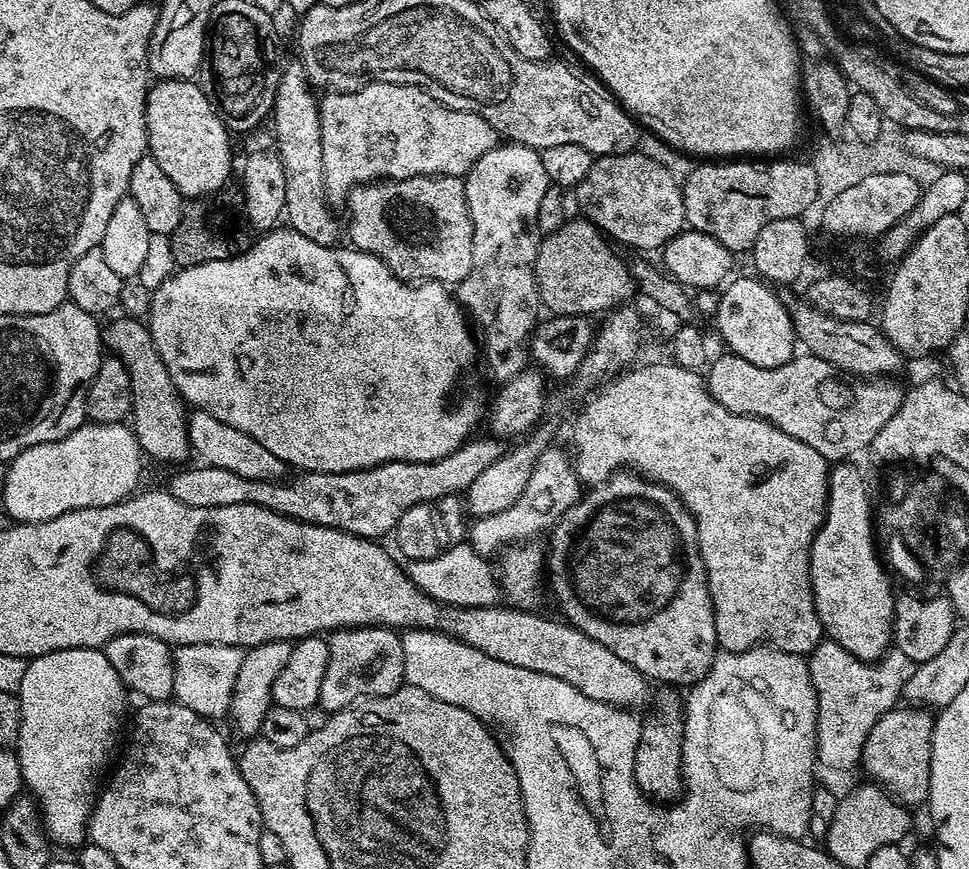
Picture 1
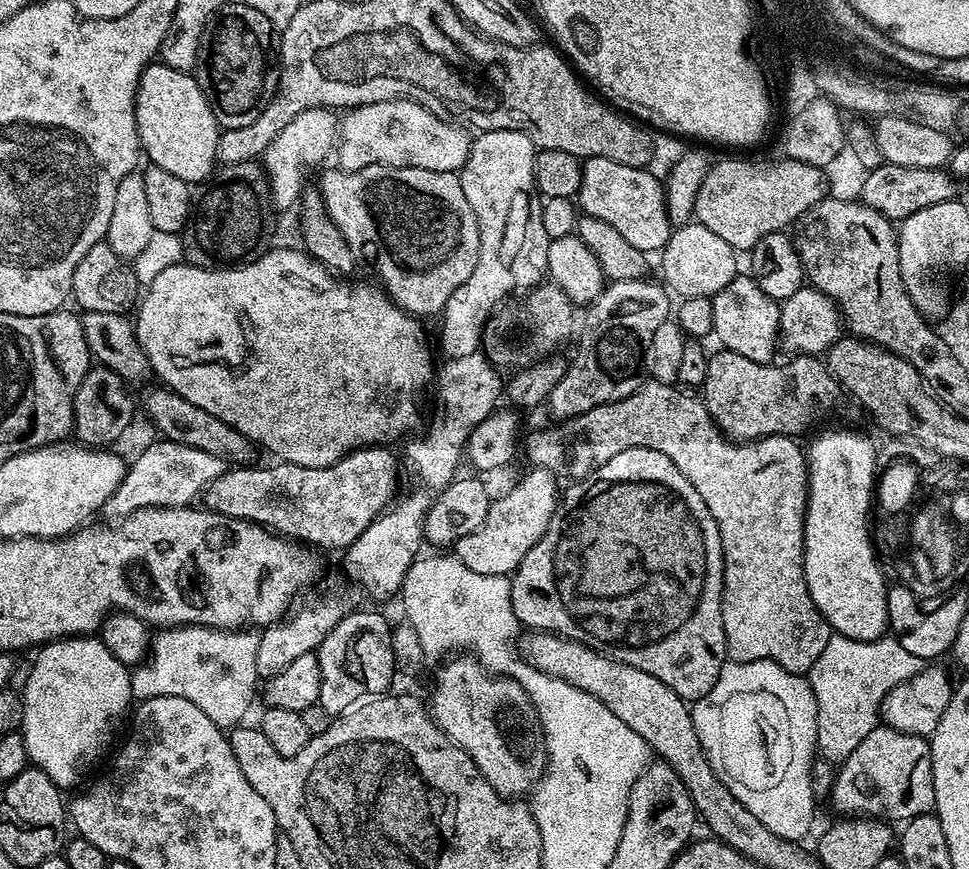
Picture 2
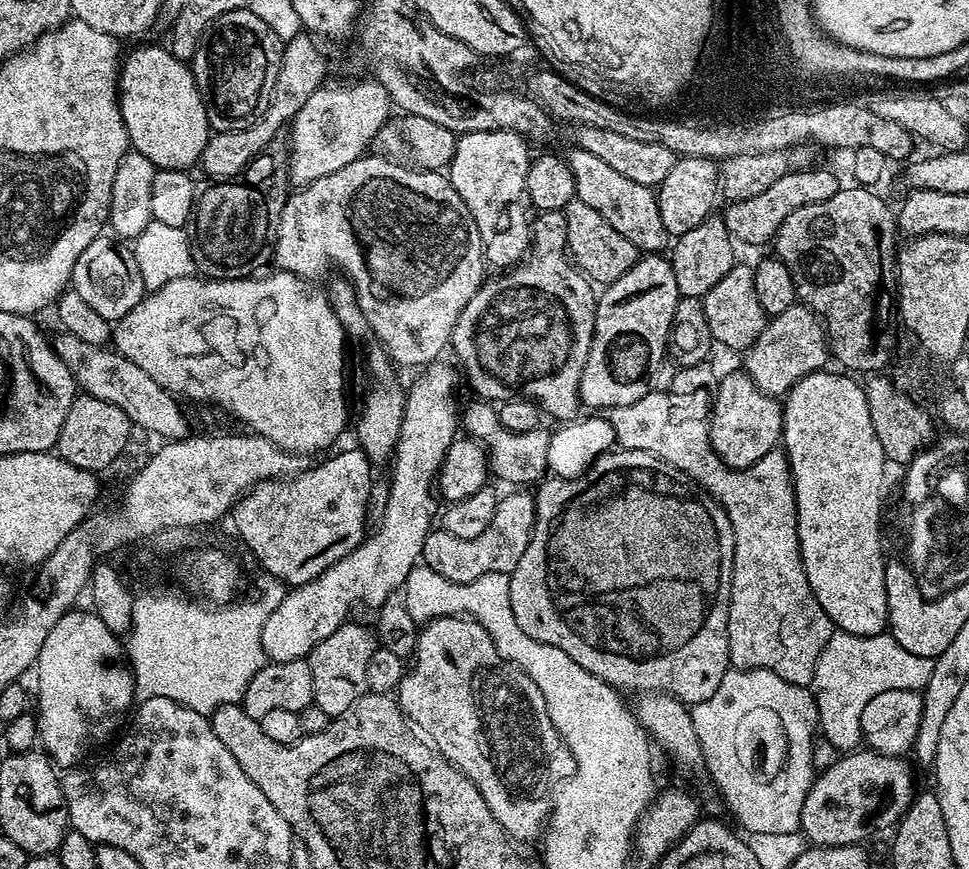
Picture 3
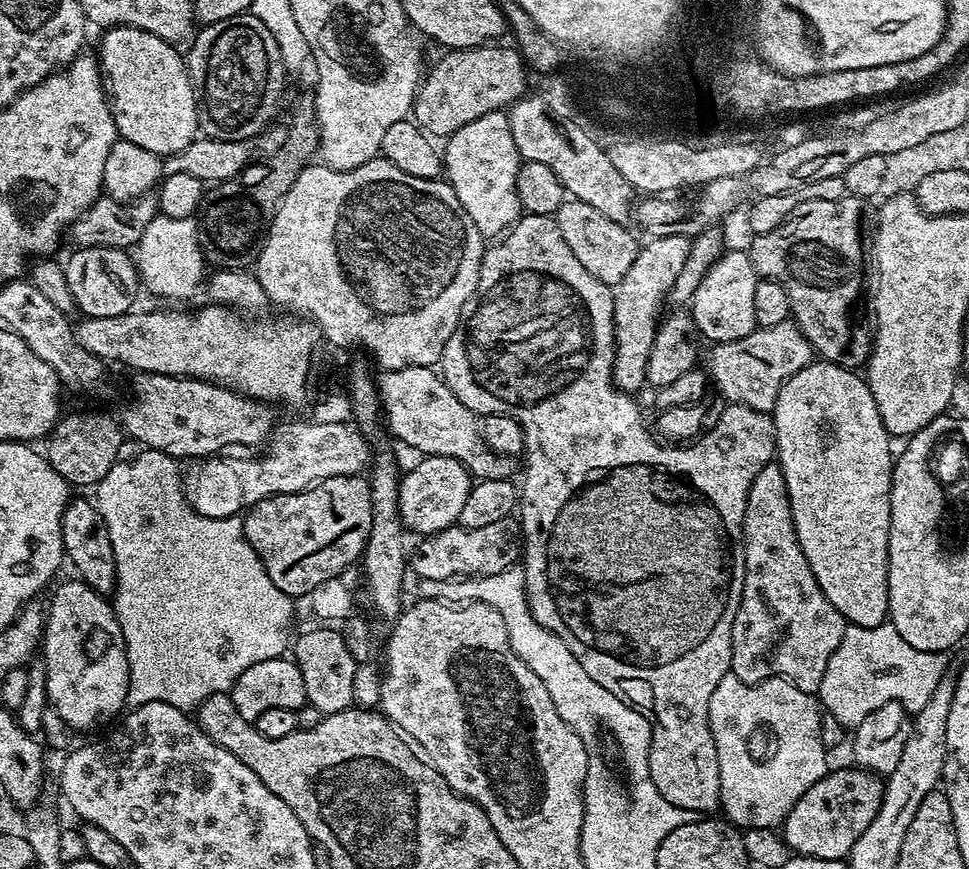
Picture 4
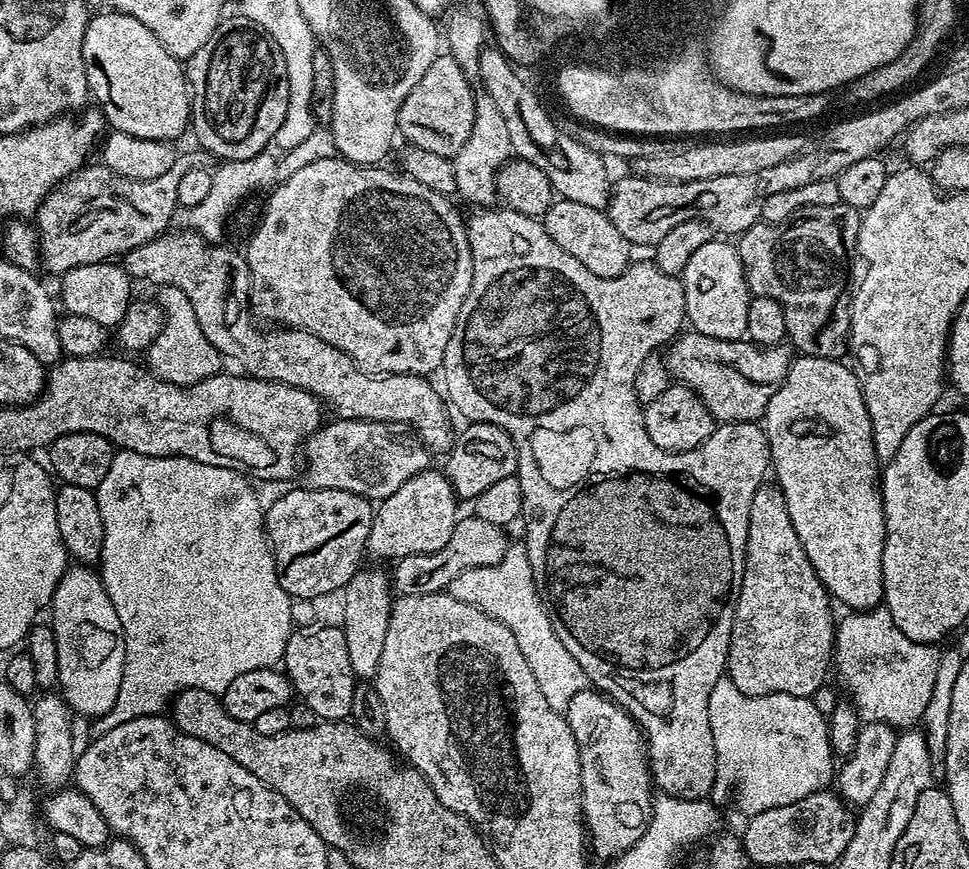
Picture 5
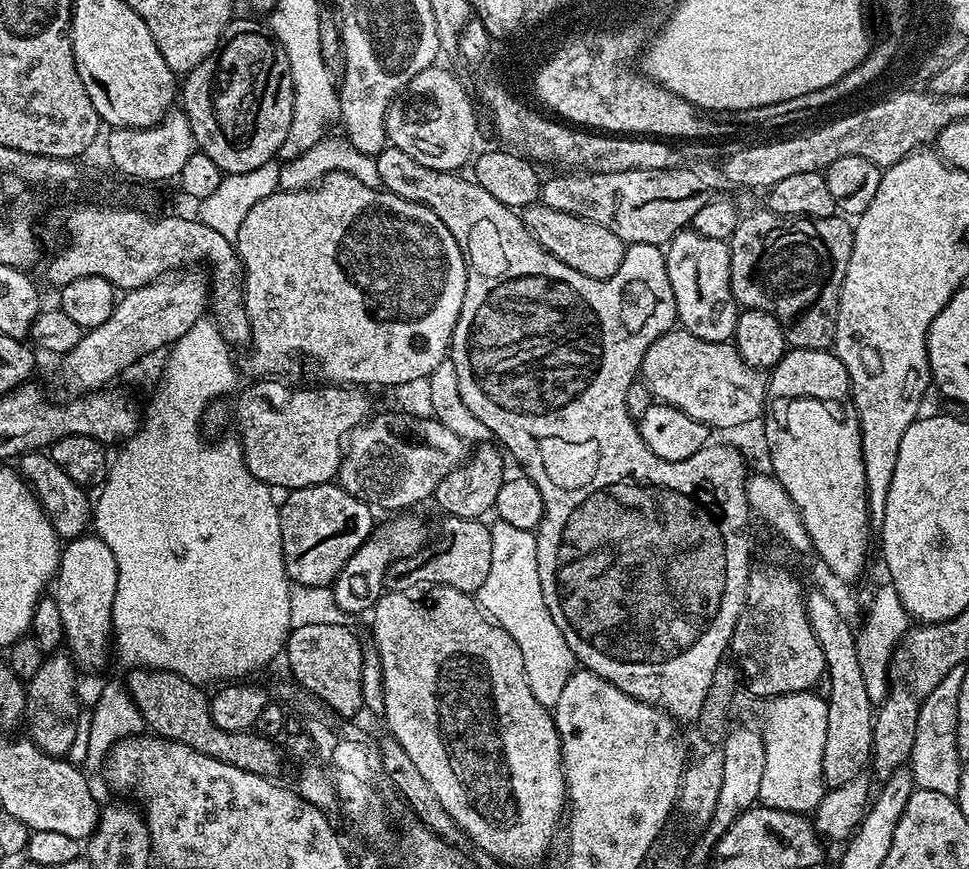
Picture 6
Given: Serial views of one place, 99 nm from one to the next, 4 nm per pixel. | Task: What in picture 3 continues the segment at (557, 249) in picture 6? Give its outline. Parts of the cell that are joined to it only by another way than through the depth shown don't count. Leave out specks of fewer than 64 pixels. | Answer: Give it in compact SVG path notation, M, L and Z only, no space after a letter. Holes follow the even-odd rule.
M573 199L563 209L566 218L566 238L568 239L567 251L577 268L592 281L596 286L607 286L618 282L622 274L626 274L636 261L640 259L642 253L639 248L630 242L630 238L625 238L623 234L618 234L598 210L586 206L586 202Z

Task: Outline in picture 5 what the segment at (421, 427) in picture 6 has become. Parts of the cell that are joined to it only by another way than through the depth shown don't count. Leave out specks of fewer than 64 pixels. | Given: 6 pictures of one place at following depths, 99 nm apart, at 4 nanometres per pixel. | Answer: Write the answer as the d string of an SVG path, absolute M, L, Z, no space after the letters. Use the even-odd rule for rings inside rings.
M369 420L333 421L325 423L307 443L304 471L309 487L346 490L370 502L379 502L431 465L431 453L405 431Z

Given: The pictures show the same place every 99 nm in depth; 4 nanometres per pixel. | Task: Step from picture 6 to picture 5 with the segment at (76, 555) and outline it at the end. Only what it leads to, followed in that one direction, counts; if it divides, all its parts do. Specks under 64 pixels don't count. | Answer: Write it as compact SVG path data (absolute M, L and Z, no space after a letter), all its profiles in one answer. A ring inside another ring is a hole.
M92 566L69 567L54 590L51 612L54 638L58 638L59 695L77 717L106 714L114 706L114 698L118 698L118 686L122 686L124 635L99 571Z

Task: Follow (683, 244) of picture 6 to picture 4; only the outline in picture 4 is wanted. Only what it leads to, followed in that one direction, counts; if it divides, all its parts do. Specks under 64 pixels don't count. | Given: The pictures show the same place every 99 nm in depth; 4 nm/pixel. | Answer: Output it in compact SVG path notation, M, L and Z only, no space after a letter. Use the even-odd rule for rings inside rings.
M725 251L716 259L714 266L706 270L698 290L694 290L690 301L690 313L695 324L695 331L701 332L708 342L721 344L746 338L746 334L755 332L758 325L754 318L754 286L758 277L752 259L747 251Z

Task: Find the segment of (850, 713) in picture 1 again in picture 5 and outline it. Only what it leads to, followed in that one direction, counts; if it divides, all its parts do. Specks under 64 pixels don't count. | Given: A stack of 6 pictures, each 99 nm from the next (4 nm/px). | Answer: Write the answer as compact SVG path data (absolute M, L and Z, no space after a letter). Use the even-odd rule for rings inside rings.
M881 606L878 608L870 608L867 612L857 612L855 610L847 613L848 617L843 621L839 621L836 630L836 646L834 649L834 672L840 675L840 680L844 683L844 688L848 691L847 699L850 701L856 713L859 714L861 721L875 722L878 724L891 724L900 730L908 730L913 726L919 725L926 712L926 706L929 705L930 696L933 693L934 682L937 681L938 664L941 653L937 651L931 644L919 644L910 638L906 638L906 634L902 634L902 630L898 630L898 626L894 626L894 618L890 618L888 609Z

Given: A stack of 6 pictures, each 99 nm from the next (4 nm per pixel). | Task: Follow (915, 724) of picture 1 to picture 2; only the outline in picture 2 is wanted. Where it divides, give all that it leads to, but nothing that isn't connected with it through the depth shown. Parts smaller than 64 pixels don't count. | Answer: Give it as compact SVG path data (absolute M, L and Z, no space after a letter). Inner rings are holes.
M877 726L858 742L854 754L839 765L830 797L832 808L844 818L875 818L907 822L935 809L930 744L925 737L907 736L887 726Z

